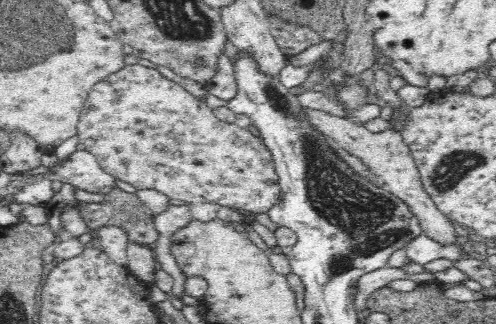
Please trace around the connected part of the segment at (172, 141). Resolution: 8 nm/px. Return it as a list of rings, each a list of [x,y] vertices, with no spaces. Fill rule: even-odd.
[[[139,63],[125,64],[121,70],[105,76],[103,80],[97,82],[89,90],[89,96],[84,103],[82,112],[80,113],[80,119],[78,122],[78,136],[79,142],[83,144],[83,148],[89,151],[101,164],[101,168],[107,174],[114,176],[117,180],[132,184],[139,190],[155,190],[162,192],[169,198],[175,198],[175,200],[182,200],[186,204],[197,204],[199,198],[205,200],[205,203],[216,203],[221,206],[228,206],[234,210],[243,210],[248,213],[266,213],[271,210],[276,203],[280,201],[282,192],[278,181],[278,174],[275,170],[275,161],[271,151],[265,146],[263,137],[252,128],[242,128],[231,122],[223,122],[221,119],[213,113],[213,110],[202,100],[198,99],[194,95],[191,95],[185,88],[179,84],[177,79],[171,77],[160,68],[150,68],[143,66]]]

